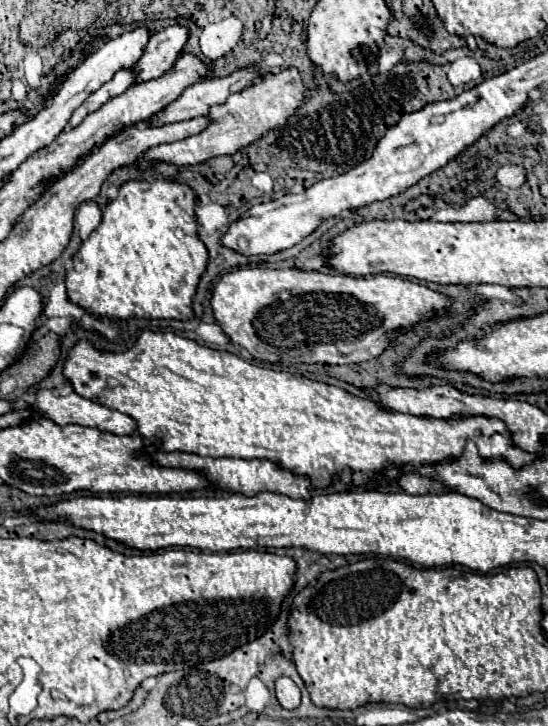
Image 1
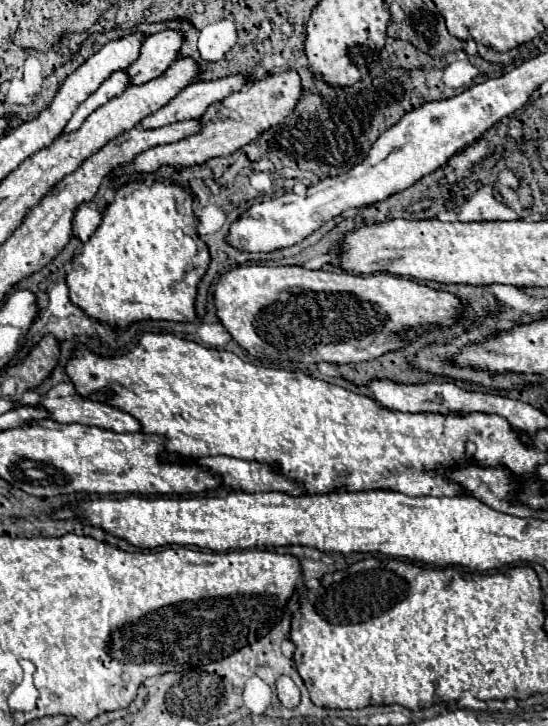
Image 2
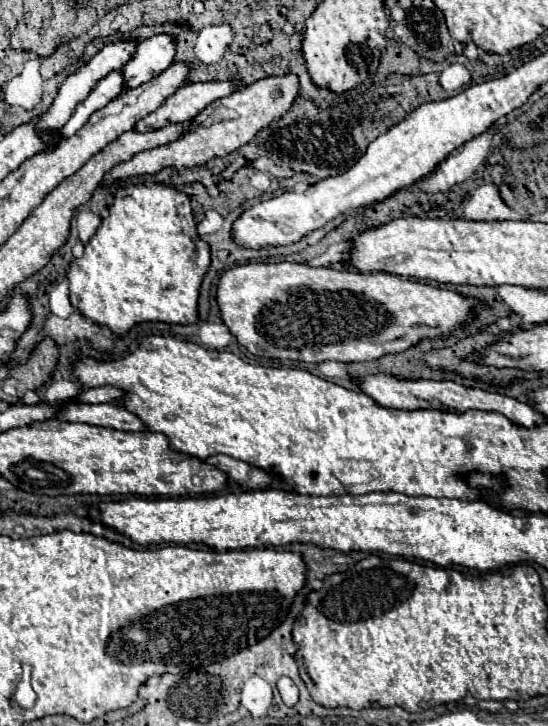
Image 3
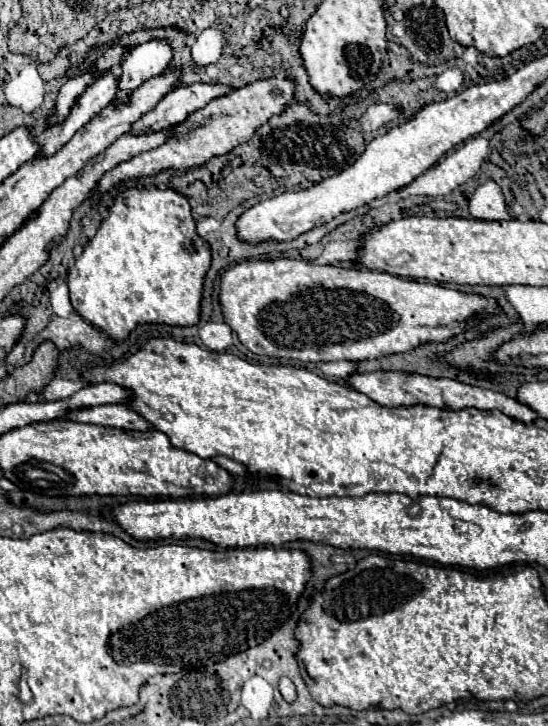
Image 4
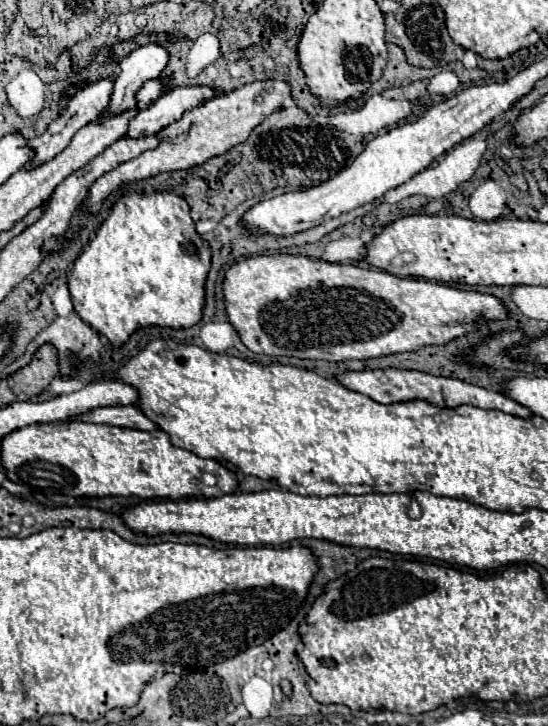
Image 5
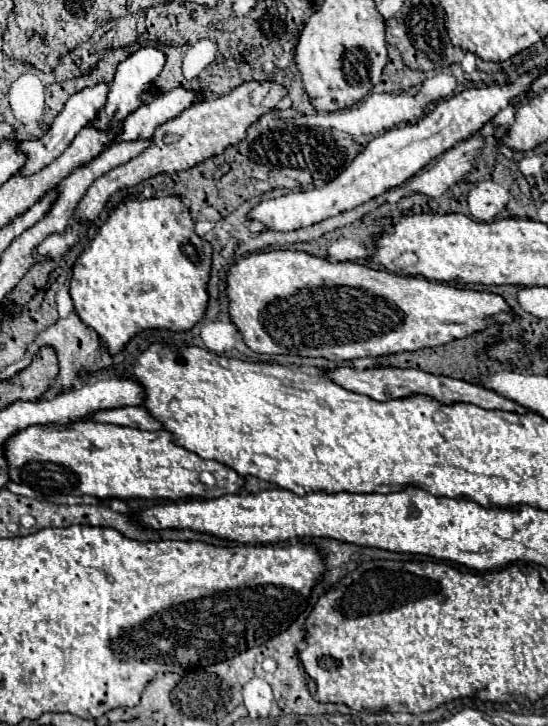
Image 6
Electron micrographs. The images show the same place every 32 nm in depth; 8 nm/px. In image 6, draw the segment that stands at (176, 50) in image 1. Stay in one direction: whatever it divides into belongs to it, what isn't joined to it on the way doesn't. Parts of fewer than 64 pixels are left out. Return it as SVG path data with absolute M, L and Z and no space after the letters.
M144 46L140 50L136 50L134 54L130 54L124 62L118 64L118 74L114 76L114 82L110 86L110 92L108 92L108 102L106 106L100 110L100 114L96 116L96 120L92 122L96 128L106 128L112 120L120 120L124 118L126 114L134 112L134 108L140 106L140 94L144 92L144 88L154 82L158 78L158 74L162 72L166 64L166 54L156 48L156 46Z

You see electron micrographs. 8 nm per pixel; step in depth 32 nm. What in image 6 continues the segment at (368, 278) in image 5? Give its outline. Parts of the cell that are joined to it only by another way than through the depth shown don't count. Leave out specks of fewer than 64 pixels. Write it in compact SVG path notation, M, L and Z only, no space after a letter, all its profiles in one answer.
M276 250L276 252L258 252L258 254L250 254L242 260L238 260L226 278L226 294L228 294L228 312L230 318L234 322L234 326L238 328L238 332L242 334L244 344L260 354L294 354L294 356L306 356L306 358L326 358L330 362L346 362L346 360L354 360L354 358L366 358L366 356L388 356L388 354L396 354L396 352L412 352L412 350L420 350L426 346L440 346L440 344L448 344L456 338L464 338L468 334L480 332L482 328L486 328L492 322L510 322L514 318L512 310L508 308L508 304L504 302L502 296L490 294L490 292L476 292L476 290L460 290L448 284L440 284L440 282L430 282L426 278L416 278L416 276L398 276L392 274L388 270L374 270L368 266L360 266L354 262L328 262L326 258L318 258L318 256L310 256L306 252L290 252L290 250Z

